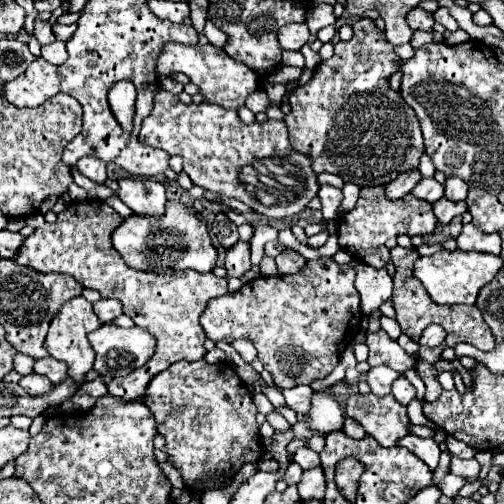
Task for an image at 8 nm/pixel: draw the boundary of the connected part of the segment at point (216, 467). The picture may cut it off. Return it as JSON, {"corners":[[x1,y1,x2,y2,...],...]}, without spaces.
{"corners":[[179,360,171,364,167,372,159,372,159,376,155,376,147,386,145,404,155,412,155,420,159,420,159,434,163,434,167,440,165,452,169,454,171,464,181,470,183,482,187,486,195,484,207,474,217,474,219,482,215,486,225,486,235,476,235,472,239,472,243,462,257,462,263,456,259,426,255,422,257,408,253,404,253,396,227,362,207,364,205,360]]}

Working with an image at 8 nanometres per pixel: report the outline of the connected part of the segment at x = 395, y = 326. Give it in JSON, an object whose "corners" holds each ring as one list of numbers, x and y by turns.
{"corners":[[384,315,380,318,381,328,388,334,392,340,397,340,401,335,400,326,396,320,386,317]]}

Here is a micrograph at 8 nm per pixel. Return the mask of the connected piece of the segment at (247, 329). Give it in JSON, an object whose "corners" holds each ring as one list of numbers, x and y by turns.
{"corners":[[321,256,321,258,315,258,315,260,307,260,305,266,301,268,301,272,297,272,295,276,255,278,255,280,247,282,247,284,245,284,241,290,237,290,237,292,231,292,231,294,223,296,223,298,211,298,209,304,205,306,205,310,203,310,203,314,201,314,201,318,199,318,199,322,201,322,201,326,203,326,205,334,207,334,207,338,213,340,213,342,227,342,227,344,231,344,231,342,235,342,235,340,239,340,239,338,253,342,253,346,257,348,259,360,263,362,265,370,271,372,271,376,273,376,273,380,275,380,275,386,277,386,277,388,283,390,283,388,295,388,295,386,299,386,299,384,311,384,313,380,321,380,321,378,325,378,327,374,331,374,331,370,337,366,337,362,339,362,339,358,341,358,341,352,351,344,351,340,353,340,353,338,357,336,357,332,359,332,359,322,361,322,361,318,363,318,363,312,361,312,361,308,359,308,359,292,357,292,357,288,355,288,355,284,353,284,353,278,355,278,355,270,353,270,351,266,347,266,347,264,337,264,331,256]]}

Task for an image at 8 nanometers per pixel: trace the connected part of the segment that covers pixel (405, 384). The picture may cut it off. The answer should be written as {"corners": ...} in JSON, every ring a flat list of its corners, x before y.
{"corners":[[401,374,395,382,393,382,393,396,399,400,399,404,403,404,403,406,407,406,413,398,415,398,415,388,413,388,413,384]]}

